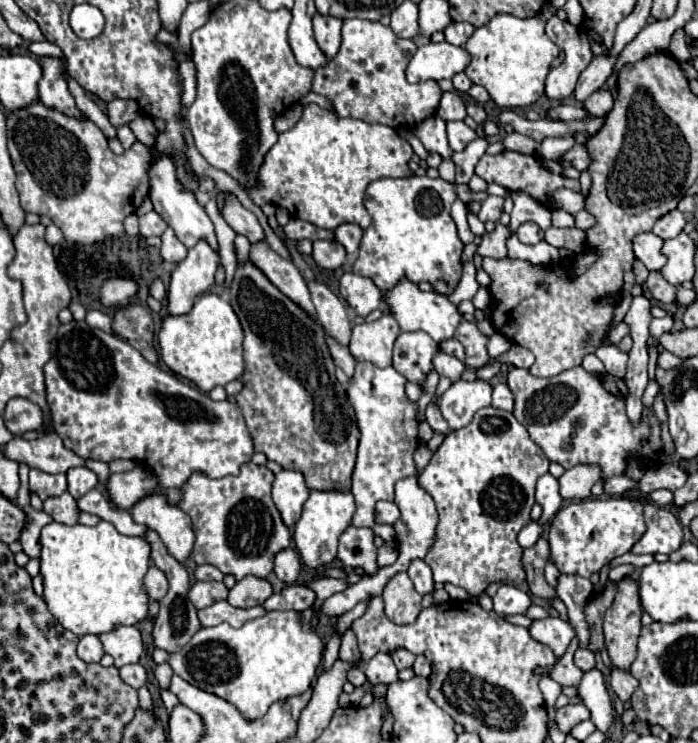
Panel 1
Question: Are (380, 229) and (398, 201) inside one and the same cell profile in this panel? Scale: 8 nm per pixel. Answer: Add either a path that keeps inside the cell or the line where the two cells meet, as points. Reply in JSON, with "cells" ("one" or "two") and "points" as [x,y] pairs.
{"cells":"one","points":[[390,228]]}

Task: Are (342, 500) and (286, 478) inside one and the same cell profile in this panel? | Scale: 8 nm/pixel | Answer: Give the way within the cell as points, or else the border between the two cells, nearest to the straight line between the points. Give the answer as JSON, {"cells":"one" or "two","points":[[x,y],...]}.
{"cells":"two","points":[[292,530],[294,526],[297,524],[297,521],[300,519],[303,505],[305,504],[305,501],[307,501],[308,496],[310,495],[310,490]]}

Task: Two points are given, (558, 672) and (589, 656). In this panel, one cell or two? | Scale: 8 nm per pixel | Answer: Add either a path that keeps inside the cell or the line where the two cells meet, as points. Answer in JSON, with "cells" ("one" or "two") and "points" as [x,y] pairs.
{"cells":"two","points":[[579,648],[574,652],[574,662],[575,665],[579,667],[581,671],[584,672]]}

